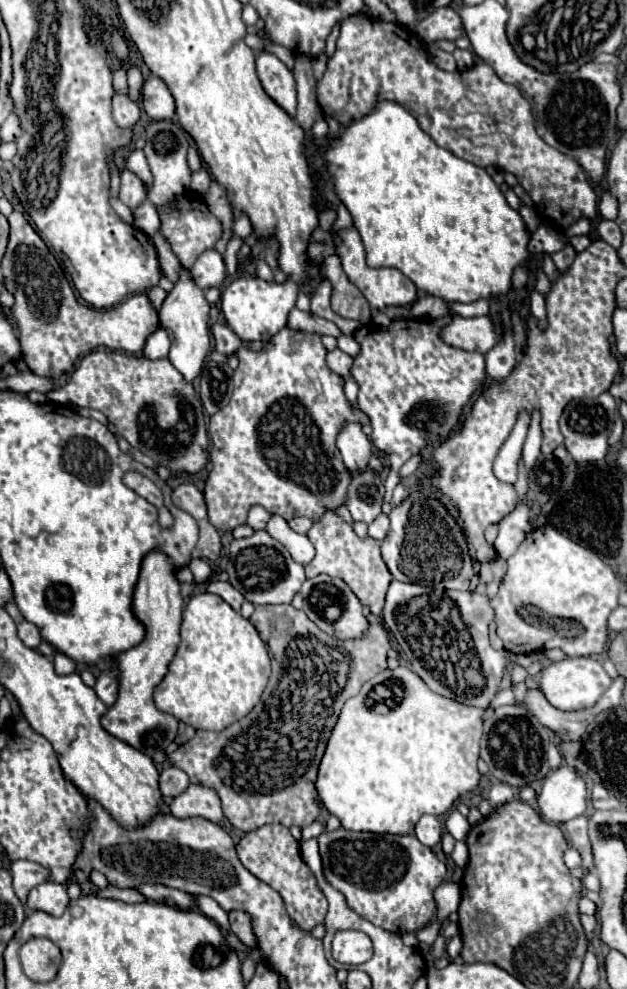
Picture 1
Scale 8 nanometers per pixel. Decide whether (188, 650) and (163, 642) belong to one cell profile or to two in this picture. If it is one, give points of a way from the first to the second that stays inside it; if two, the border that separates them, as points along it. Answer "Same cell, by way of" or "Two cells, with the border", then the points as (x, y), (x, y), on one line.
Two cells, with the border (154, 697), (155, 688), (161, 683), (165, 674), (167, 674), (169, 664), (175, 657), (181, 641), (180, 627), (185, 600)

